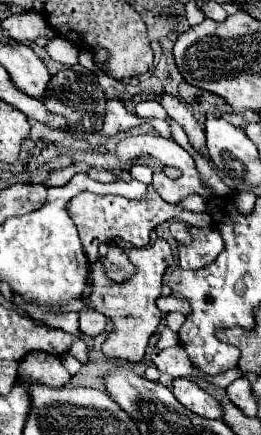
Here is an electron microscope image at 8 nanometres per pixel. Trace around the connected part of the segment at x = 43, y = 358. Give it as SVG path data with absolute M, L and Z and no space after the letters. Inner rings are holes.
M33 351L19 363L19 381L25 383L43 383L49 387L67 385L71 375L61 365L61 359L49 353Z

